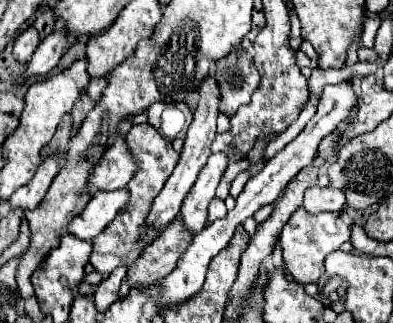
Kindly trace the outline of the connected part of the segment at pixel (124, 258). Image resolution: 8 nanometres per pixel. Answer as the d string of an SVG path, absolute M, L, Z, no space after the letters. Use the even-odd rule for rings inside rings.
M149 123L133 125L133 129L127 133L125 141L129 143L129 151L137 159L139 167L137 167L133 179L125 185L125 189L129 191L129 203L125 205L125 209L121 213L115 215L113 223L109 223L109 227L105 227L105 231L101 235L97 235L97 239L93 239L93 255L89 255L89 263L95 267L95 271L99 271L103 275L109 275L119 265L127 265L127 267L133 265L133 261L137 259L137 249L141 249L141 245L137 247L137 237L141 237L141 233L143 233L141 227L151 209L151 203L179 161L179 153L171 147L171 141L161 137Z

